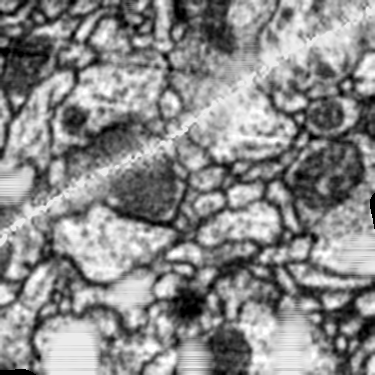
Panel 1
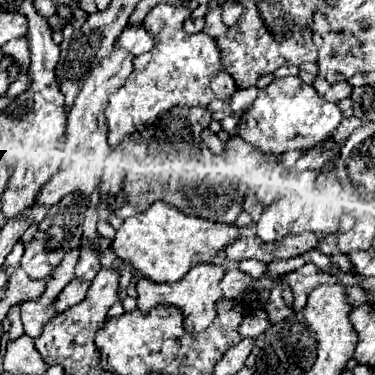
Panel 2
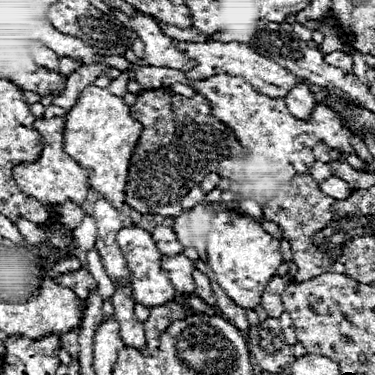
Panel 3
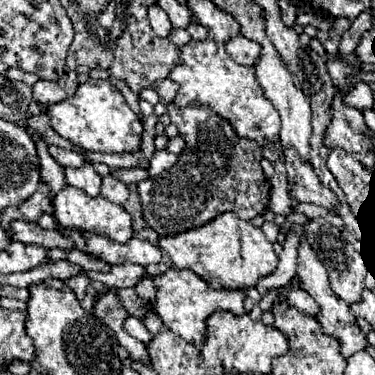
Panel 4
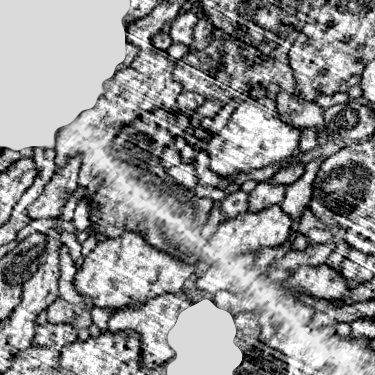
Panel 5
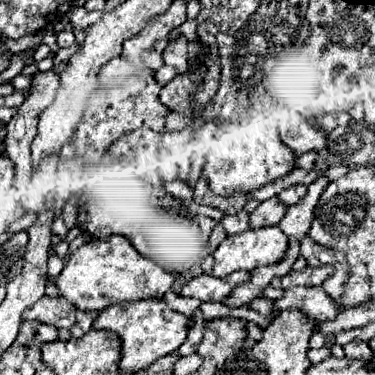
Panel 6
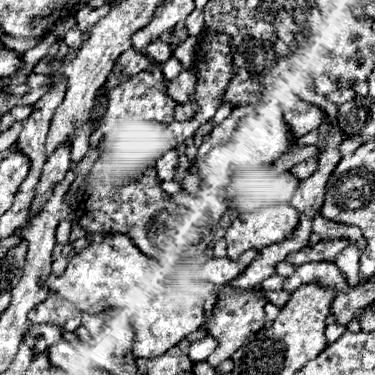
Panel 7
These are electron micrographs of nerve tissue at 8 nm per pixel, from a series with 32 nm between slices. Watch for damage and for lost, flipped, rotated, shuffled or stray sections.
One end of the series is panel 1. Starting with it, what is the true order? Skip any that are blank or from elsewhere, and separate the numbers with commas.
1, 2, 3, 4, 5, 6, 7

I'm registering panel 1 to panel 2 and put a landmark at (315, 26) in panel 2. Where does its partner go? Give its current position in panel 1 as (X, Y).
(263, 49)

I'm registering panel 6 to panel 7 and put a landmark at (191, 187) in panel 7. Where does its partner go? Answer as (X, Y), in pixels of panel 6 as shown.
(189, 188)

